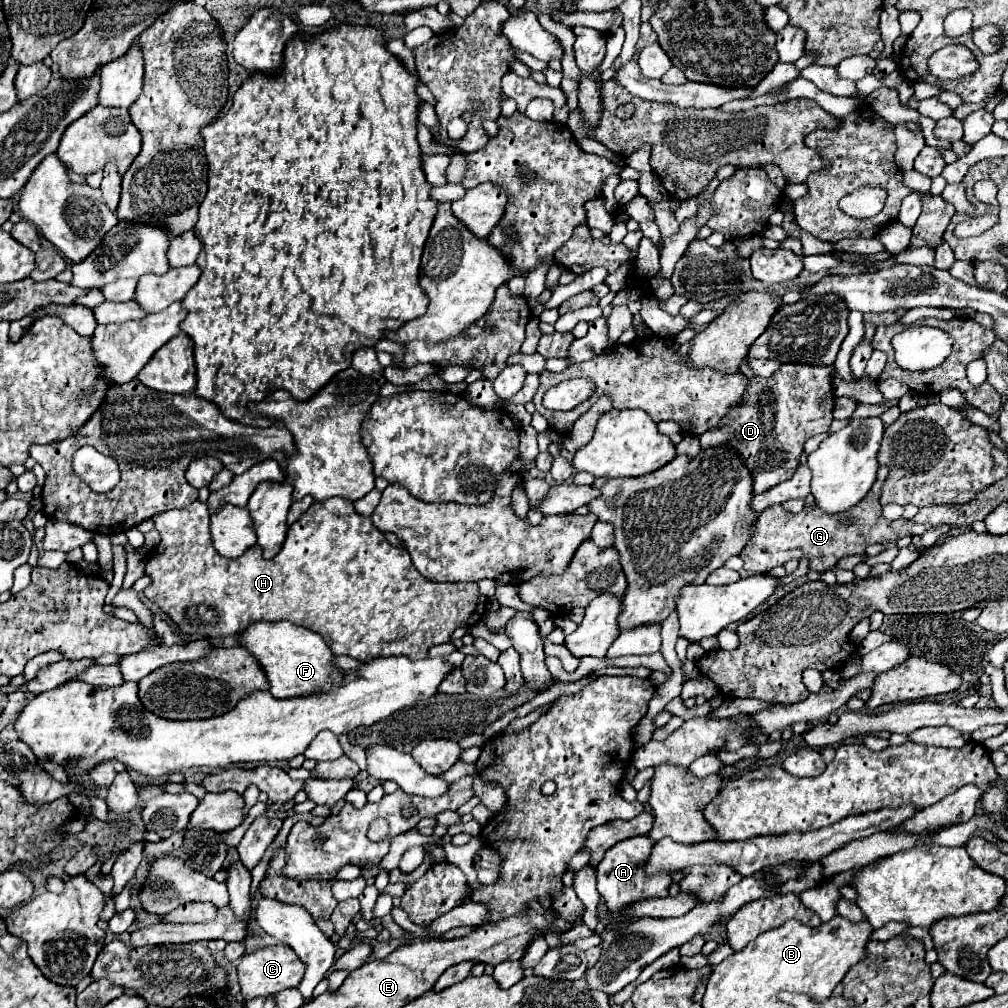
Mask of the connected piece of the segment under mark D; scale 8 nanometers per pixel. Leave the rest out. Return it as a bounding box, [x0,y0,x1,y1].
[700,364,832,494]

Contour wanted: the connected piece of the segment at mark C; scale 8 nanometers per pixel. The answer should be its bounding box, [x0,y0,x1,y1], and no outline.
[238,946,304,1000]

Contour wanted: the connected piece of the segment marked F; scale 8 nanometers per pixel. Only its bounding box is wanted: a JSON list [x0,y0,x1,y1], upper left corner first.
[238,620,342,698]

